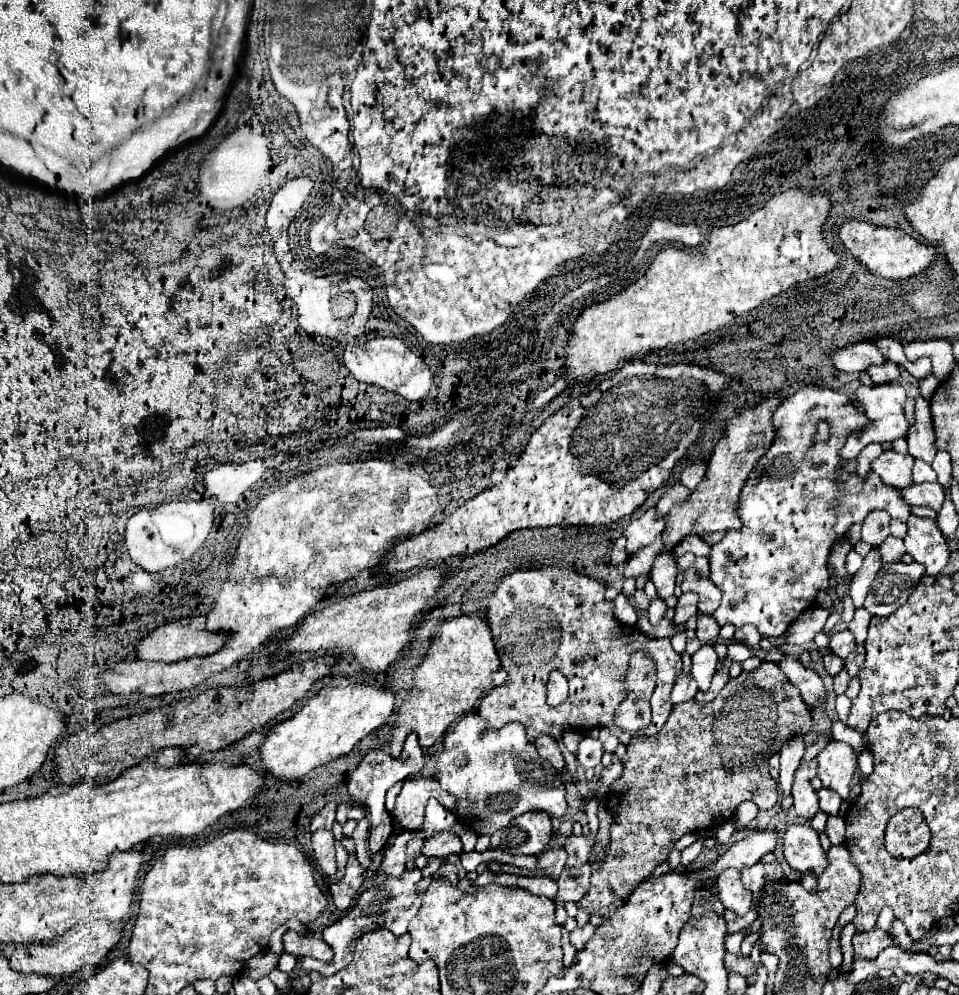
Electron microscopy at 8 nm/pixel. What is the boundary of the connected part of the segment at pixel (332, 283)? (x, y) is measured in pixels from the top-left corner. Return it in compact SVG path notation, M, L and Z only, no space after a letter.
M298 272L290 284L290 298L298 306L298 324L308 334L320 334L336 338L342 334L360 336L364 334L368 316L372 312L372 288L364 278L348 274L308 276Z

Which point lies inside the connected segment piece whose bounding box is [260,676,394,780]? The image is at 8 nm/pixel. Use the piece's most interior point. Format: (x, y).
(343, 712)

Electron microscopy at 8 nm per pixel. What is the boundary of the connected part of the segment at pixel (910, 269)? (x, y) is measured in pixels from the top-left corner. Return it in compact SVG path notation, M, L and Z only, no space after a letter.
M848 222L840 228L840 240L844 248L860 260L872 274L884 278L910 278L924 270L928 270L936 260L936 248L932 244L922 244L910 234L902 232L900 228L886 228L886 226L872 226L866 222Z

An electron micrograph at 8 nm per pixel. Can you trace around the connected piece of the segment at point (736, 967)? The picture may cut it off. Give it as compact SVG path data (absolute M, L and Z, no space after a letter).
M726 954L724 956L724 962L726 962L726 968L732 970L732 972L738 972L742 976L748 976L748 974L754 974L756 972L756 966L754 962L748 958L748 956L734 956L734 954Z

